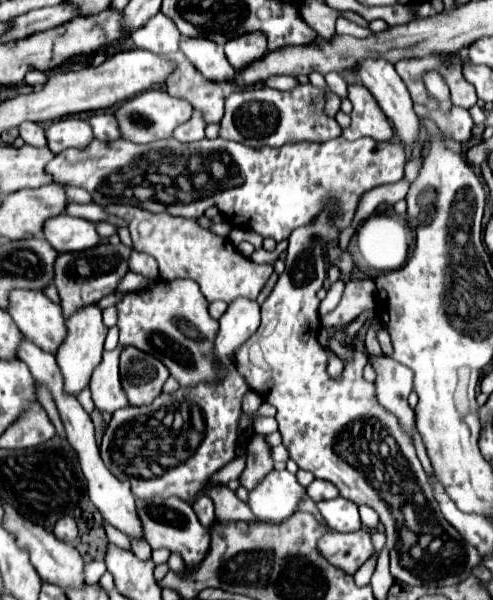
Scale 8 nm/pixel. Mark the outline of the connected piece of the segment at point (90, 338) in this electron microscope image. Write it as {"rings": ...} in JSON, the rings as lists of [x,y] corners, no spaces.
{"rings":[[[88,304],[84,308],[76,310],[66,320],[66,326],[68,326],[68,338],[60,346],[60,350],[56,354],[56,362],[58,362],[58,366],[62,370],[62,376],[64,376],[64,390],[68,394],[78,394],[90,382],[90,376],[92,376],[94,368],[102,360],[104,338],[106,338],[108,328],[102,322],[102,308],[98,304]]]}

